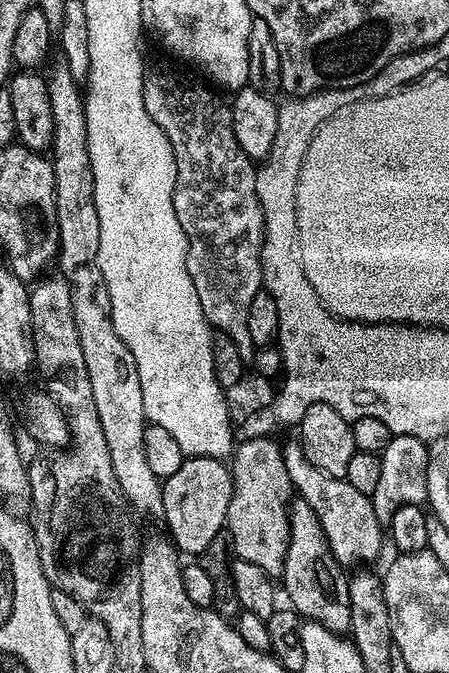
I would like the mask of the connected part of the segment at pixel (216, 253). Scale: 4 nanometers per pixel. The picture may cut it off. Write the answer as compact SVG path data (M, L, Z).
M149 71L144 77L144 105L150 114L150 118L154 118L154 122L158 122L158 126L166 134L166 138L174 150L174 158L176 159L176 185L174 186L174 198L172 199L174 202L174 214L178 214L178 222L182 226L182 230L188 239L188 273L194 282L194 290L198 294L198 302L202 302L202 314L206 314L209 324L212 325L216 332L226 334L226 338L233 340L234 346L238 346L238 354L242 354L242 358L245 362L252 362L255 361L258 346L250 334L250 329L246 327L246 317L250 314L250 306L254 302L254 298L261 295L262 292L263 262L261 256L263 254L265 241L263 208L260 205L258 191L255 190L258 168L254 161L244 153L242 146L238 146L238 138L234 138L231 107L229 107L225 101L223 104L223 102L211 92L213 89L211 87L208 88L203 88L200 84L191 84L190 81L183 80L182 77L175 76L172 72Z

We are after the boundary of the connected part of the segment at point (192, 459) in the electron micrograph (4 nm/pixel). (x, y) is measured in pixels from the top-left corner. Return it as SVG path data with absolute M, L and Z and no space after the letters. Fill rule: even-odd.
M189 456L174 474L163 481L163 523L168 523L171 543L181 553L199 554L210 546L214 536L225 531L232 497L232 474L223 459L214 456Z

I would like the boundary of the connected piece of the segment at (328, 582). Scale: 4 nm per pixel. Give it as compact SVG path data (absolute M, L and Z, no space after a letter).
M296 498L289 503L288 525L290 526L290 538L282 577L284 588L288 591L289 602L287 603L301 617L311 618L313 621L325 624L333 632L343 633L350 622L349 577L344 576L345 569L330 550L324 537L322 522L318 522L318 514L314 514L310 502Z

